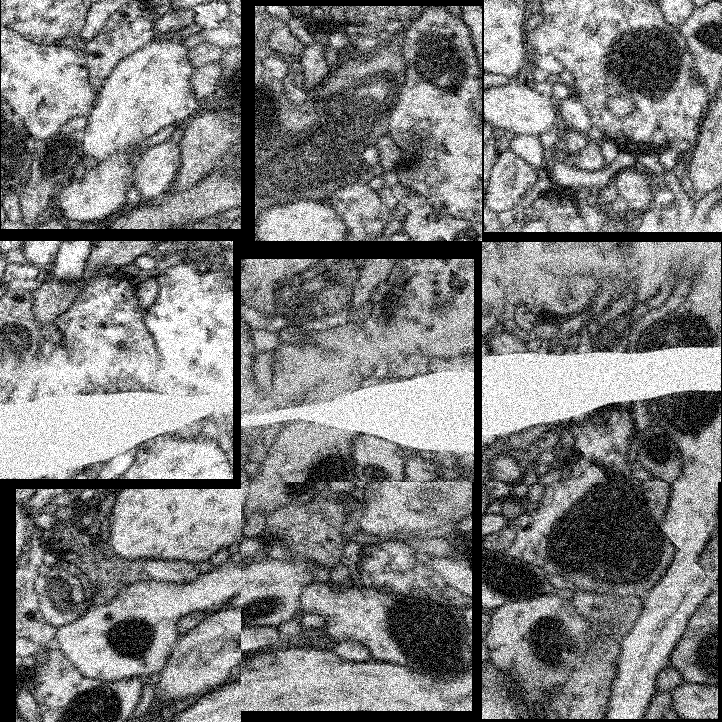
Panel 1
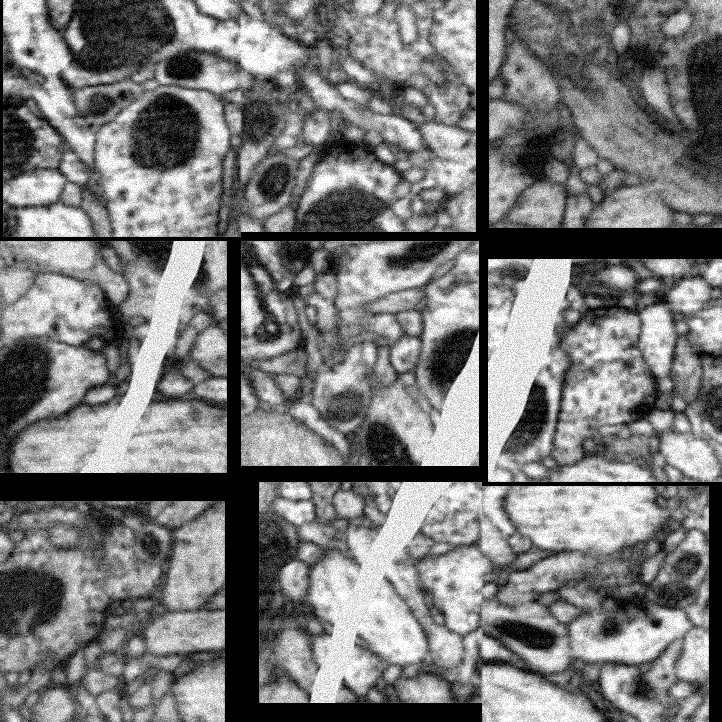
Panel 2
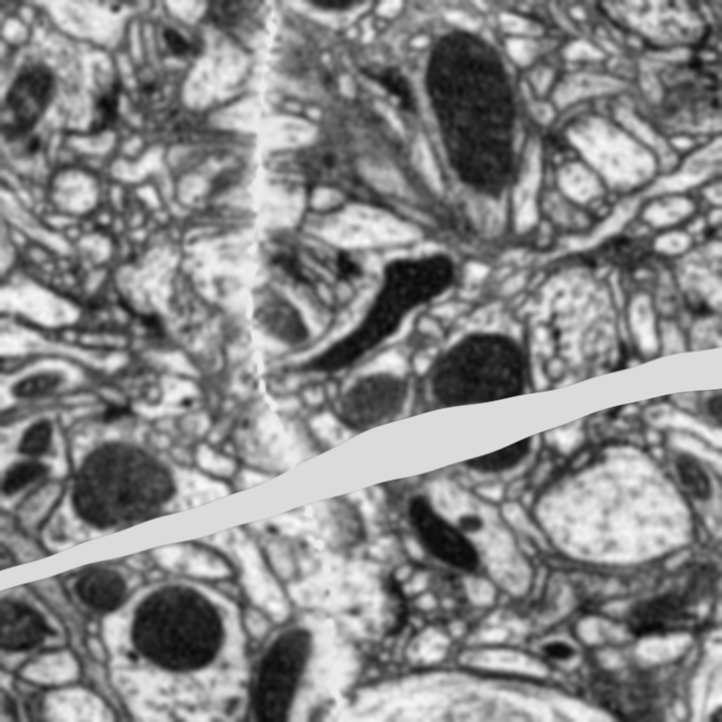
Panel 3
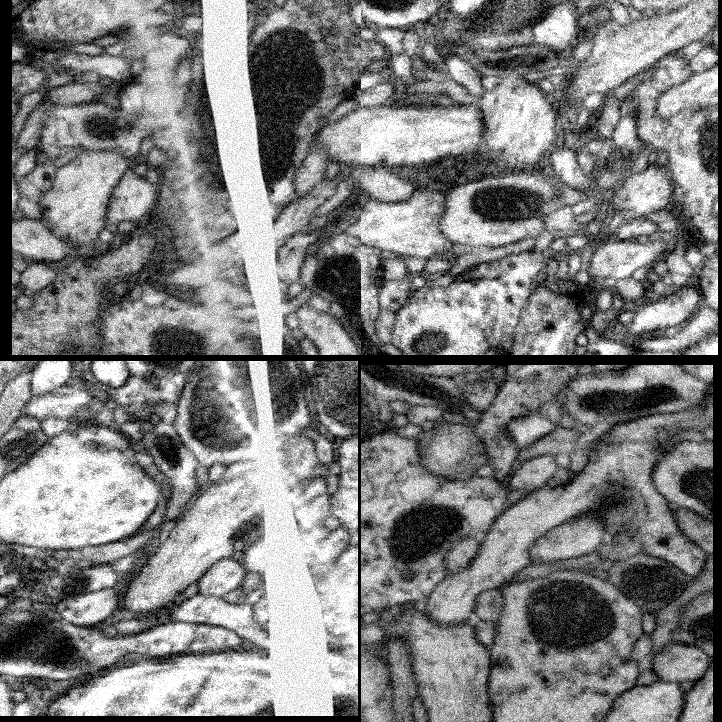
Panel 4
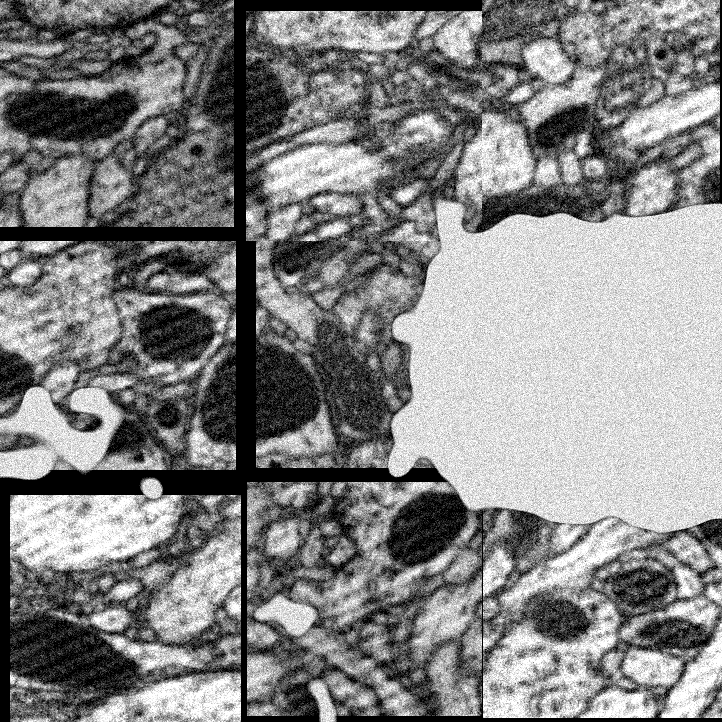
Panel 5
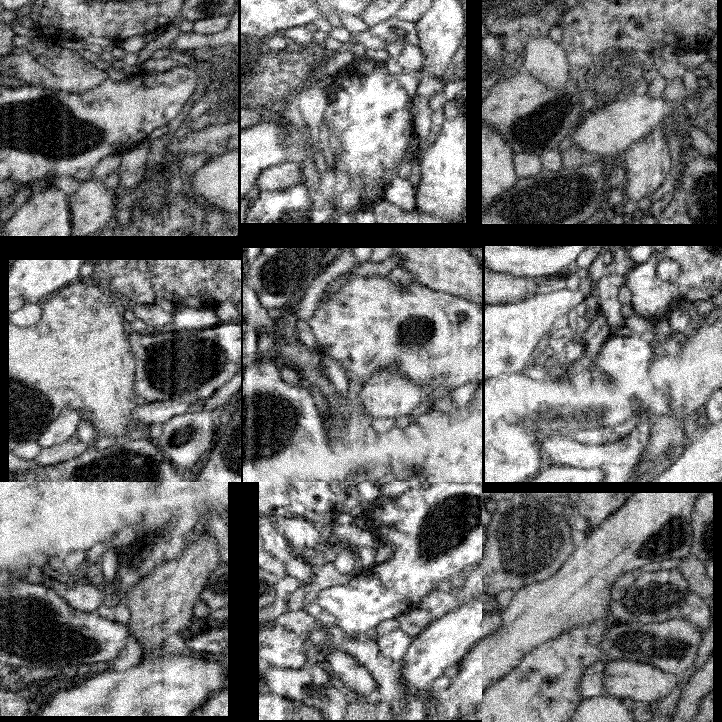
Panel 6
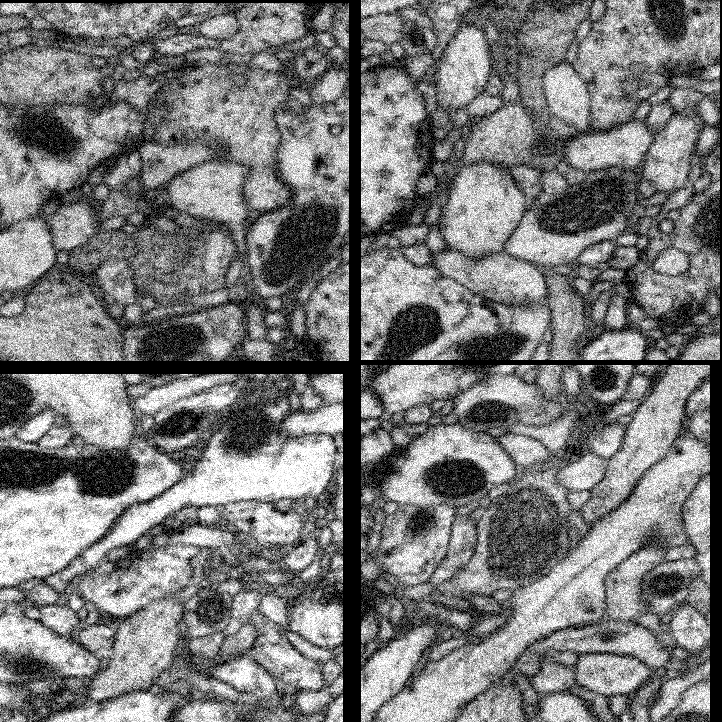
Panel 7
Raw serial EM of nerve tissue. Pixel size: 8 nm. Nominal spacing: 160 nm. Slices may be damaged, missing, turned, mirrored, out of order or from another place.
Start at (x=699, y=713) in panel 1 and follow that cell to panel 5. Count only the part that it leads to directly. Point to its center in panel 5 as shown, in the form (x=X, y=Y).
(x=653, y=669)

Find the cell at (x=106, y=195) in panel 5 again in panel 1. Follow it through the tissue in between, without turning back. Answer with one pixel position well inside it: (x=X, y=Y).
(x=156, y=169)

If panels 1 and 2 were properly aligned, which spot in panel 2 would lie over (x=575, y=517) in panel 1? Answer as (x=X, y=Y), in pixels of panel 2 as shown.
(x=150, y=0)

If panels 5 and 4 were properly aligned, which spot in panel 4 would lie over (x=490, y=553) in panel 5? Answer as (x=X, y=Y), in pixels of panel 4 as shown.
(x=501, y=551)

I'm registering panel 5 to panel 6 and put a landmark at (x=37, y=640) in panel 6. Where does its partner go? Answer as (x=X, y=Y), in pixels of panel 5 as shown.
(x=52, y=663)

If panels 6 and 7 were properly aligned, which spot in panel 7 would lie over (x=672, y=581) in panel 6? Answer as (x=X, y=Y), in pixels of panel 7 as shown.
(x=661, y=576)

